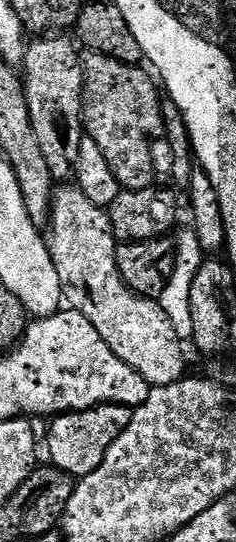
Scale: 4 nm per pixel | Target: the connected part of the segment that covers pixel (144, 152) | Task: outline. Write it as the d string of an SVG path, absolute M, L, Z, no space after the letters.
M87 53L82 56L82 61L86 138L97 141L97 146L101 153L105 153L109 169L113 169L120 188L136 191L156 186L153 145L164 134L163 103L159 100L160 88L156 80L151 80L142 71L142 66L122 63L113 57Z

